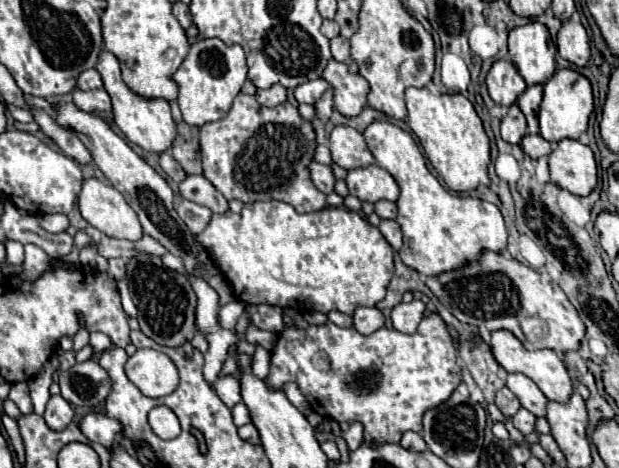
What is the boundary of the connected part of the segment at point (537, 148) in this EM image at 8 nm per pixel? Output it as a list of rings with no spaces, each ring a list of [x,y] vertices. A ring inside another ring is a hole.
[[[525,135],[521,141],[521,147],[533,159],[539,159],[539,157],[551,153],[551,143],[545,141],[541,135]]]

